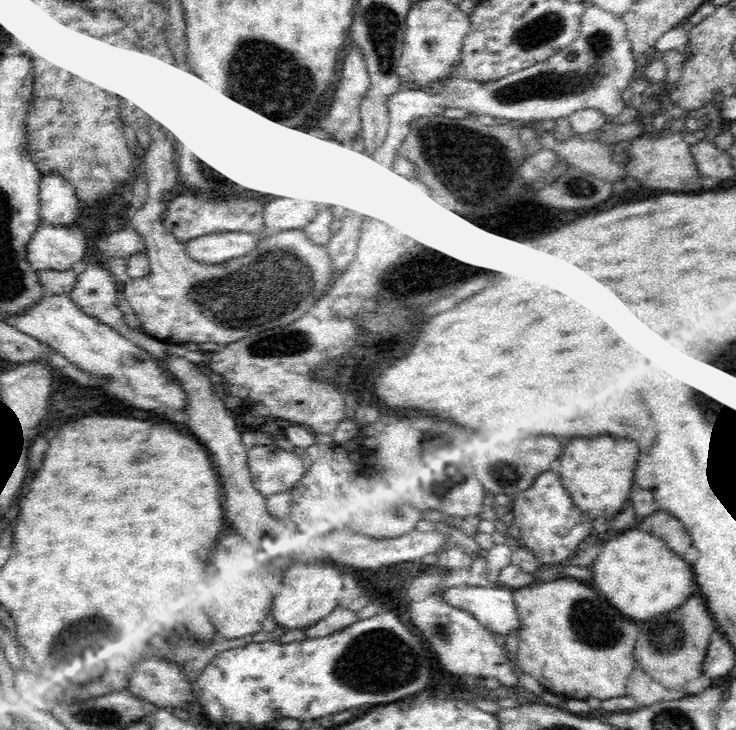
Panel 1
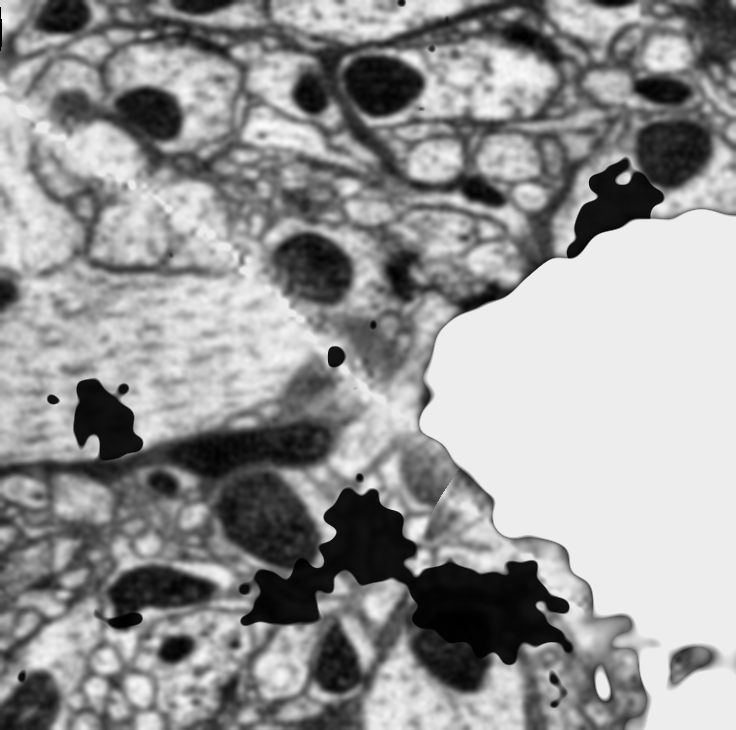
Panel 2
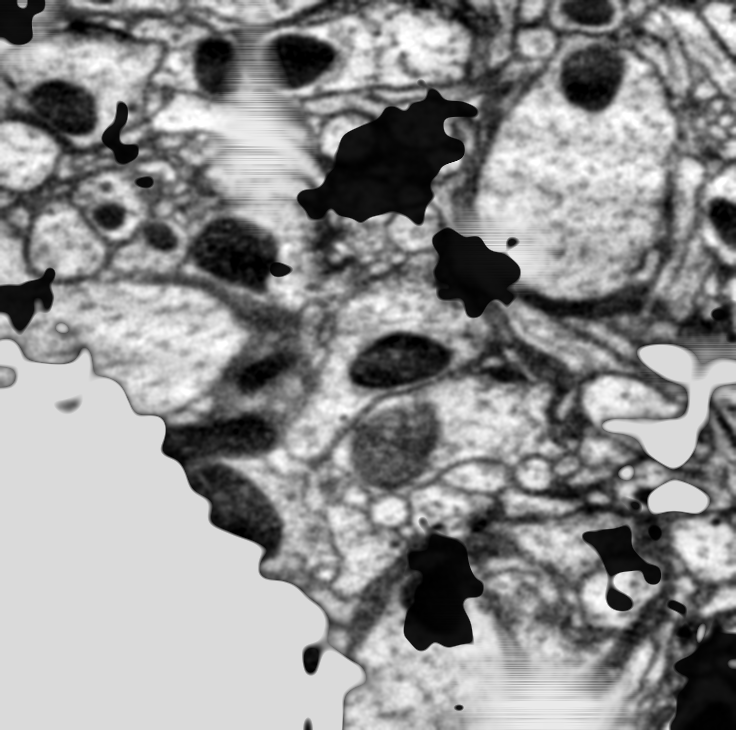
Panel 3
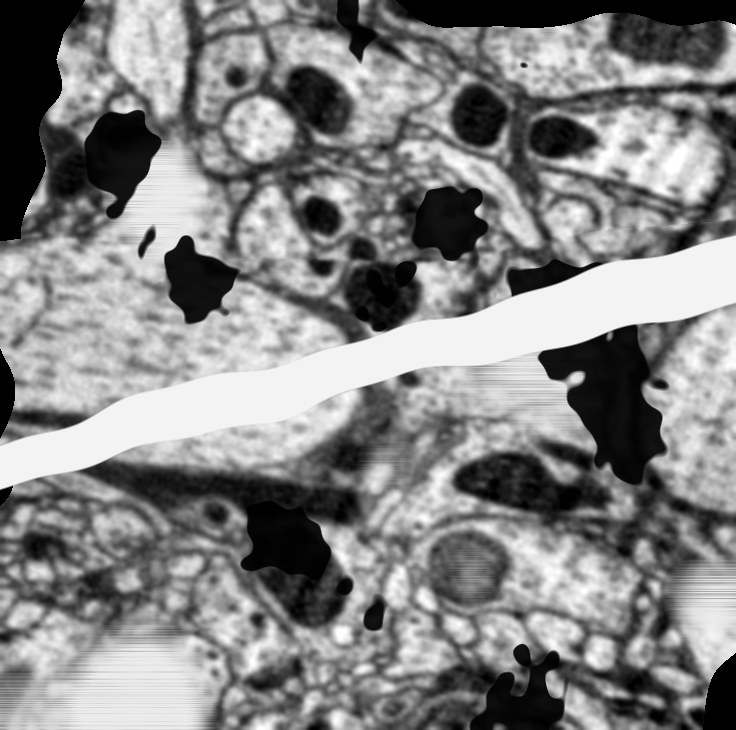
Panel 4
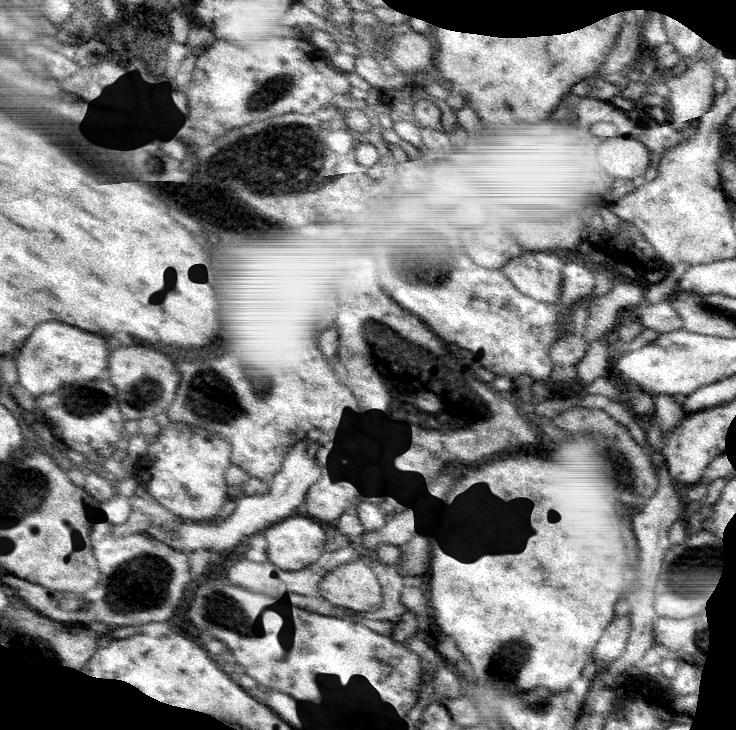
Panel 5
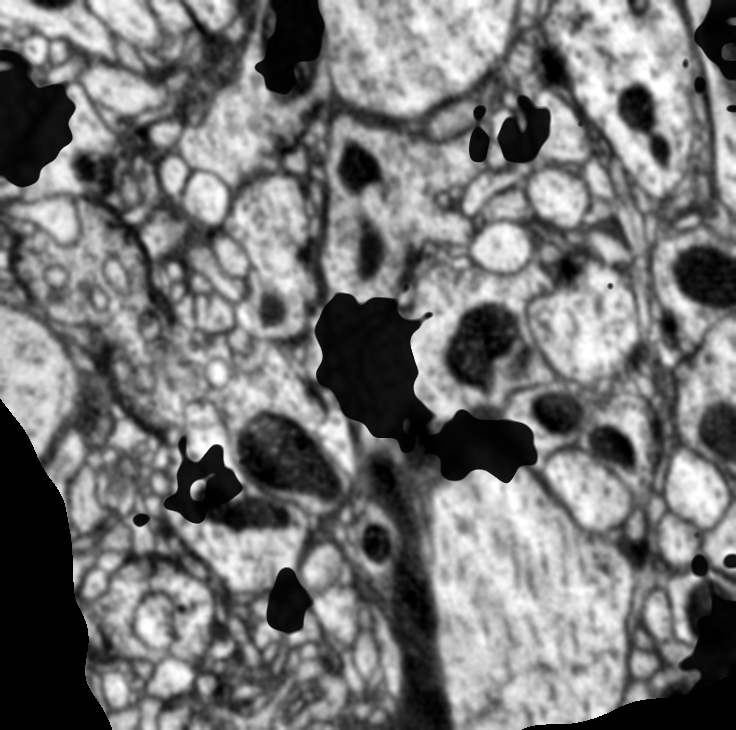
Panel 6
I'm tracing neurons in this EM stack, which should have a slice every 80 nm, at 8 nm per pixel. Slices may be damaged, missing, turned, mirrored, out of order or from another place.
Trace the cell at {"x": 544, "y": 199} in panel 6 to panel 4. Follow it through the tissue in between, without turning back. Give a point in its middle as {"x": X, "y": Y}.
{"x": 569, "y": 221}

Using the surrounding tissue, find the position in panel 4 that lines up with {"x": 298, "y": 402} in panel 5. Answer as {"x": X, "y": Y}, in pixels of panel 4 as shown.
{"x": 457, "y": 388}

